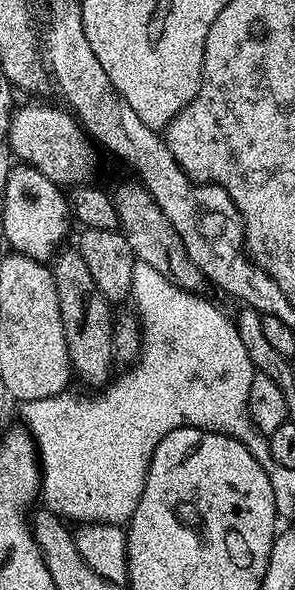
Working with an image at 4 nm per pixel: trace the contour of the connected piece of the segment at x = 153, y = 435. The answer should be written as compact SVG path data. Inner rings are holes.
M134 263L131 296L137 299L135 312L141 326L141 354L126 371L130 372L119 380L114 379L108 385L109 393L99 397L97 404L80 404L60 395L26 400L20 405L24 427L33 437L39 453L40 499L44 507L50 508L62 520L79 520L82 525L124 525L139 506L155 446L177 428L220 430L242 444L247 443L247 432L253 425L249 416L249 391L255 375L253 363L247 358L243 338L239 338L239 330L231 316L197 295L201 294L172 284L155 270L155 266ZM180 400L181 413L173 416L173 404Z

